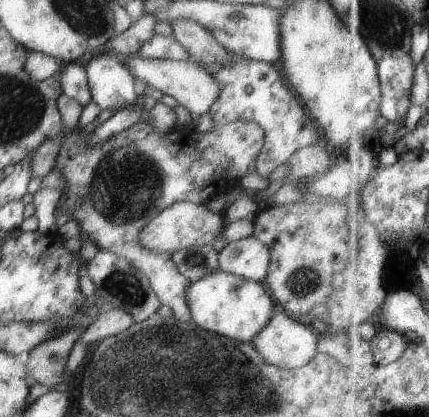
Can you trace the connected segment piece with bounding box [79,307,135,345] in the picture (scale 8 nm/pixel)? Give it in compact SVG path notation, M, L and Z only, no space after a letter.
M112 307L112 309L94 318L94 322L88 325L86 332L79 339L84 345L96 342L96 340L101 341L120 334L134 323L134 318L130 314L120 308Z

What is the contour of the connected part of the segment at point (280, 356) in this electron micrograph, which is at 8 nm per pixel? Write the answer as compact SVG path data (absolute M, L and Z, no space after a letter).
M280 312L272 316L272 320L252 338L251 343L258 351L258 354L268 362L268 364L282 364L282 368L298 368L310 362L317 355L318 336L321 331L318 326L304 325L299 322L297 317Z

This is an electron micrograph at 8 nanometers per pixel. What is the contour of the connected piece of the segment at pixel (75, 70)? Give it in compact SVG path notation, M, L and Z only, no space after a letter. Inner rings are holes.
M80 62L63 64L58 77L66 96L80 102L83 107L92 100L87 72Z

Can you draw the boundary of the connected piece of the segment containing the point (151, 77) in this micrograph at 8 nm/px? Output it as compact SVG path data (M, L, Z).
M135 54L123 58L123 62L130 68L135 78L145 86L154 87L163 94L169 94L178 101L179 105L186 107L194 120L204 112L208 112L210 107L220 96L220 84L214 80L214 76L194 60L174 60L142 58Z

